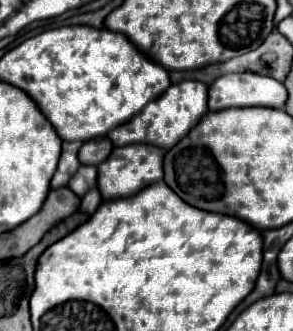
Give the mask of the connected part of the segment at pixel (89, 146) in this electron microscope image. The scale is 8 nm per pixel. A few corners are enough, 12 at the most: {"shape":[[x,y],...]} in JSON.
{"shape":[[107,137],[85,141],[79,149],[83,165],[99,165],[113,151]]}

